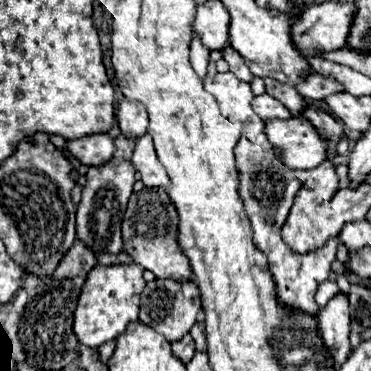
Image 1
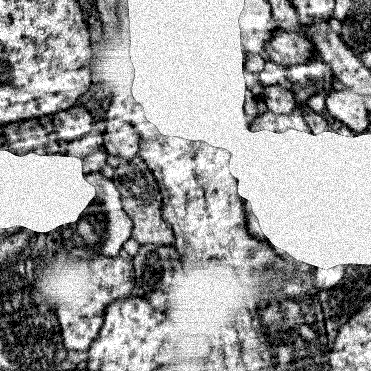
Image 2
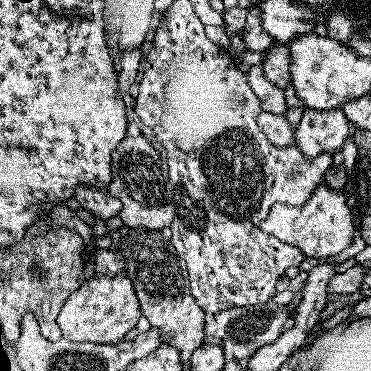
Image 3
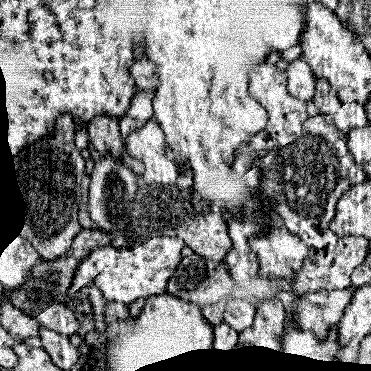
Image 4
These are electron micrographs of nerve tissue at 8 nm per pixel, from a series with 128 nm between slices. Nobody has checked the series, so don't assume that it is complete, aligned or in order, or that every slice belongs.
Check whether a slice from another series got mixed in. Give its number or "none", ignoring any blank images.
none

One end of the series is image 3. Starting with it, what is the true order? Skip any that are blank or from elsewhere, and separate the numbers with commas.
3, 4, 1, 2

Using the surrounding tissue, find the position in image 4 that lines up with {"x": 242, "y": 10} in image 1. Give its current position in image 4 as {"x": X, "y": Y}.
{"x": 304, "y": 14}

